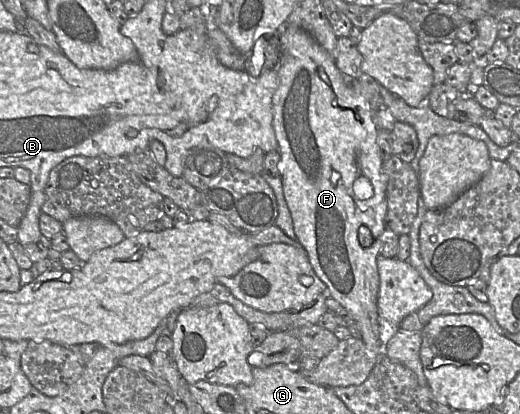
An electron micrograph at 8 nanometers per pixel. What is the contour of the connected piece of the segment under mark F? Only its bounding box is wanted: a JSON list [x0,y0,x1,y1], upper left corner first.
[273,25,387,359]

